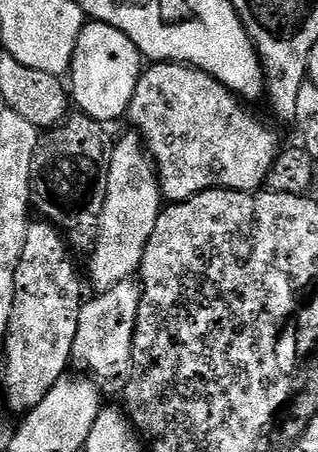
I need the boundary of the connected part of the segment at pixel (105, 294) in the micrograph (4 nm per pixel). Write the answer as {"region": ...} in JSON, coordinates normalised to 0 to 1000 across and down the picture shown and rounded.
{"region":[[[431,619],[381,622],[365,635],[324,639],[261,673],[252,688],[252,715],[239,723],[239,759],[233,761],[230,796],[261,808],[286,836],[321,843],[371,843],[409,832],[409,788],[421,774],[421,735],[428,732],[428,697],[440,688],[447,633]]]}

